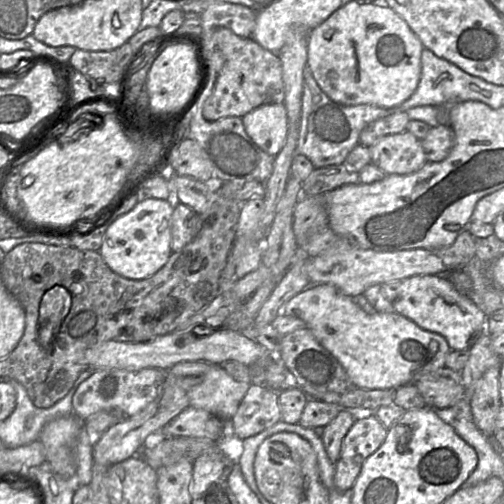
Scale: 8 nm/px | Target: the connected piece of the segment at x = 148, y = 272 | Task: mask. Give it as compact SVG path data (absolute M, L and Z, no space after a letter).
M140 197L140 201L130 211L121 215L107 228L99 249L106 265L116 274L132 280L149 278L160 270L172 253L170 244L173 209L173 200Z

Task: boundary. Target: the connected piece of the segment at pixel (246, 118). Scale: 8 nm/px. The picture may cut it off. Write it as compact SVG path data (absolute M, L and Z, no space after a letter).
M283 103L263 104L242 117L247 135L267 154L276 157L287 133L287 111Z

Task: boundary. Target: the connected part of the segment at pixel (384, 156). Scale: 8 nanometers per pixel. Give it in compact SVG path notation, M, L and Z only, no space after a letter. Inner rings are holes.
M406 130L382 137L369 150L371 162L386 175L410 174L427 162L421 140Z

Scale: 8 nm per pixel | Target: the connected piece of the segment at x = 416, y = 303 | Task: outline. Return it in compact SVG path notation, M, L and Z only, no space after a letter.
M419 275L381 284L381 292L394 311L420 328L443 336L450 350L468 349L485 332L486 315L461 294L445 275Z

